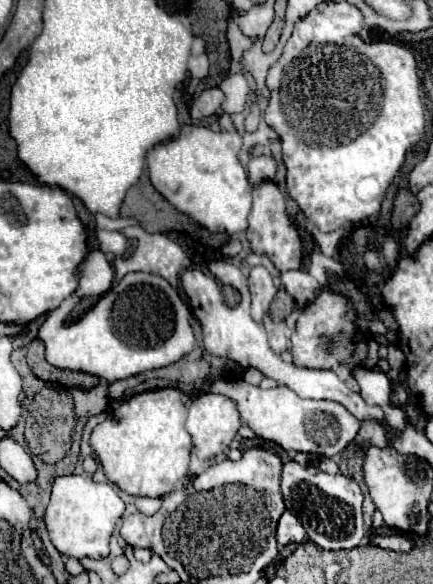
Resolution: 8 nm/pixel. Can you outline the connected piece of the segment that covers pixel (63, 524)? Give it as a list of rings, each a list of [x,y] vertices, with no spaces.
[[[62,476],[52,484],[50,504],[46,508],[44,522],[50,532],[50,540],[62,556],[68,558],[106,558],[110,554],[110,536],[116,522],[124,514],[124,502],[112,484],[94,482],[82,476]]]

